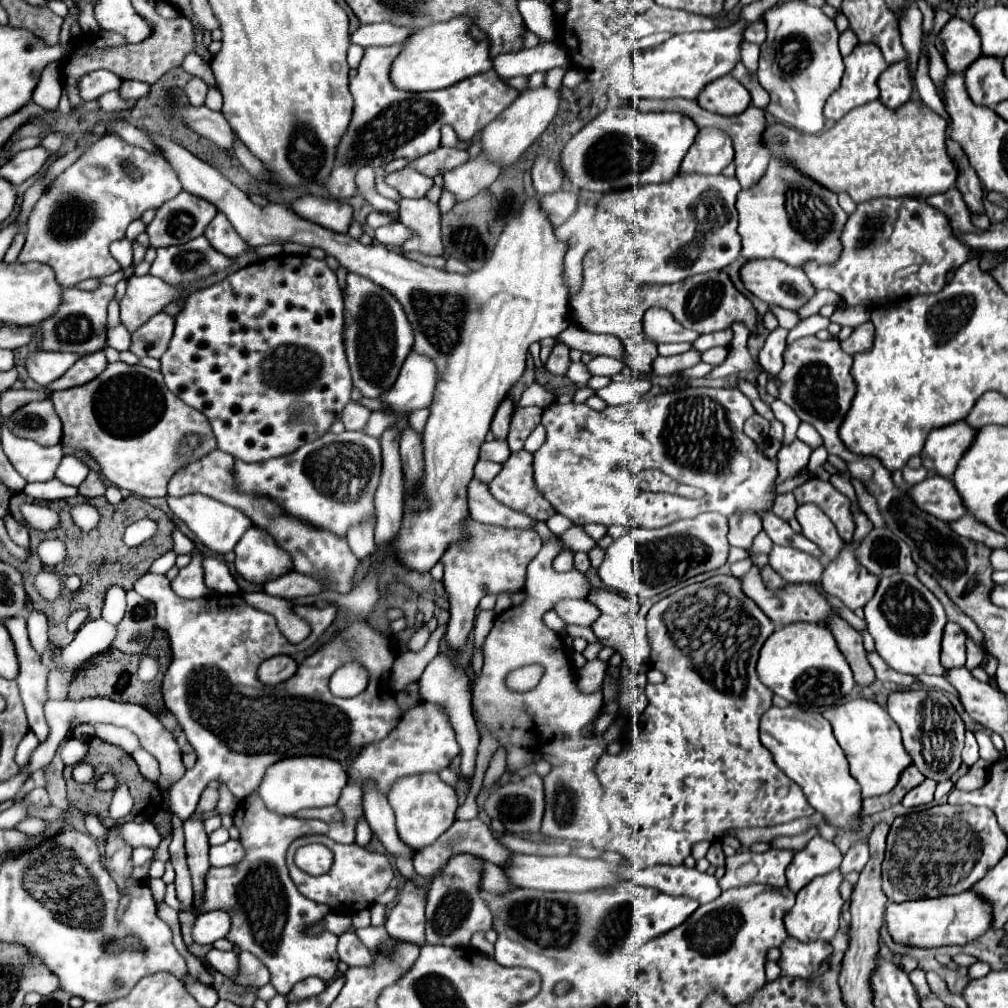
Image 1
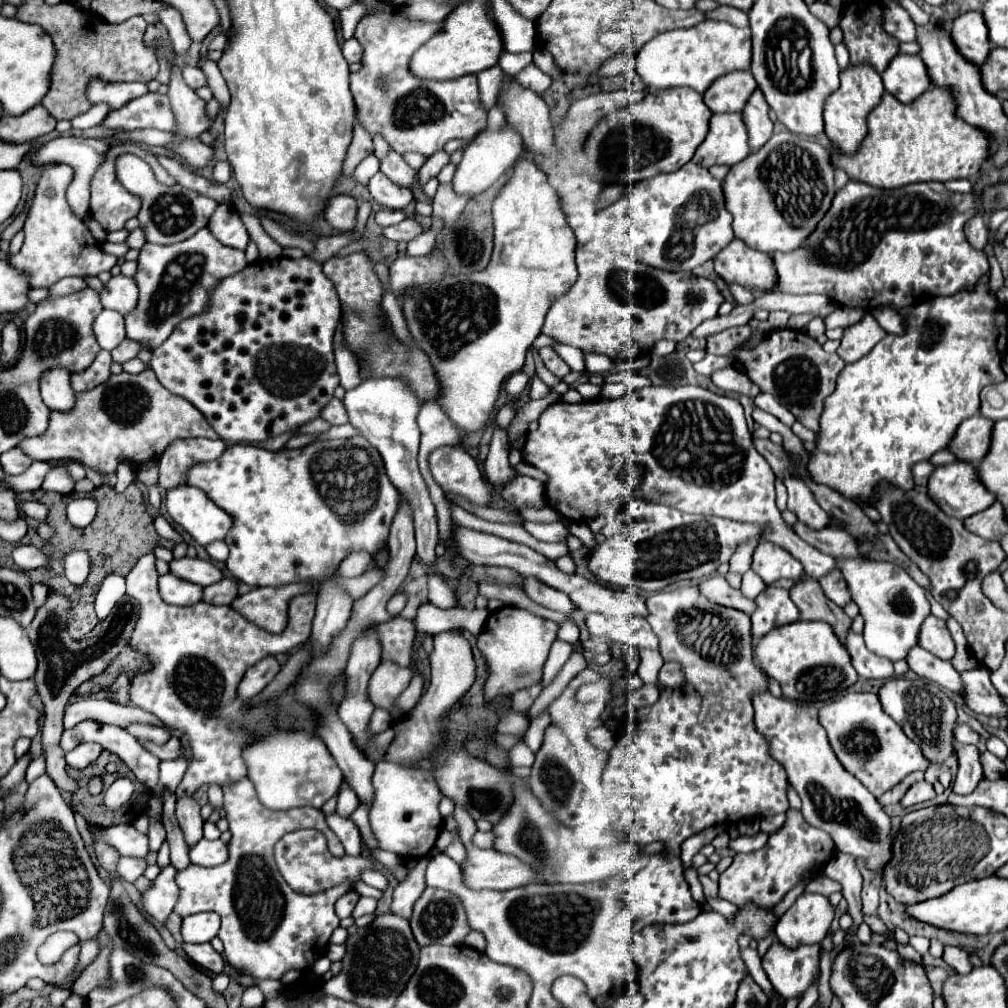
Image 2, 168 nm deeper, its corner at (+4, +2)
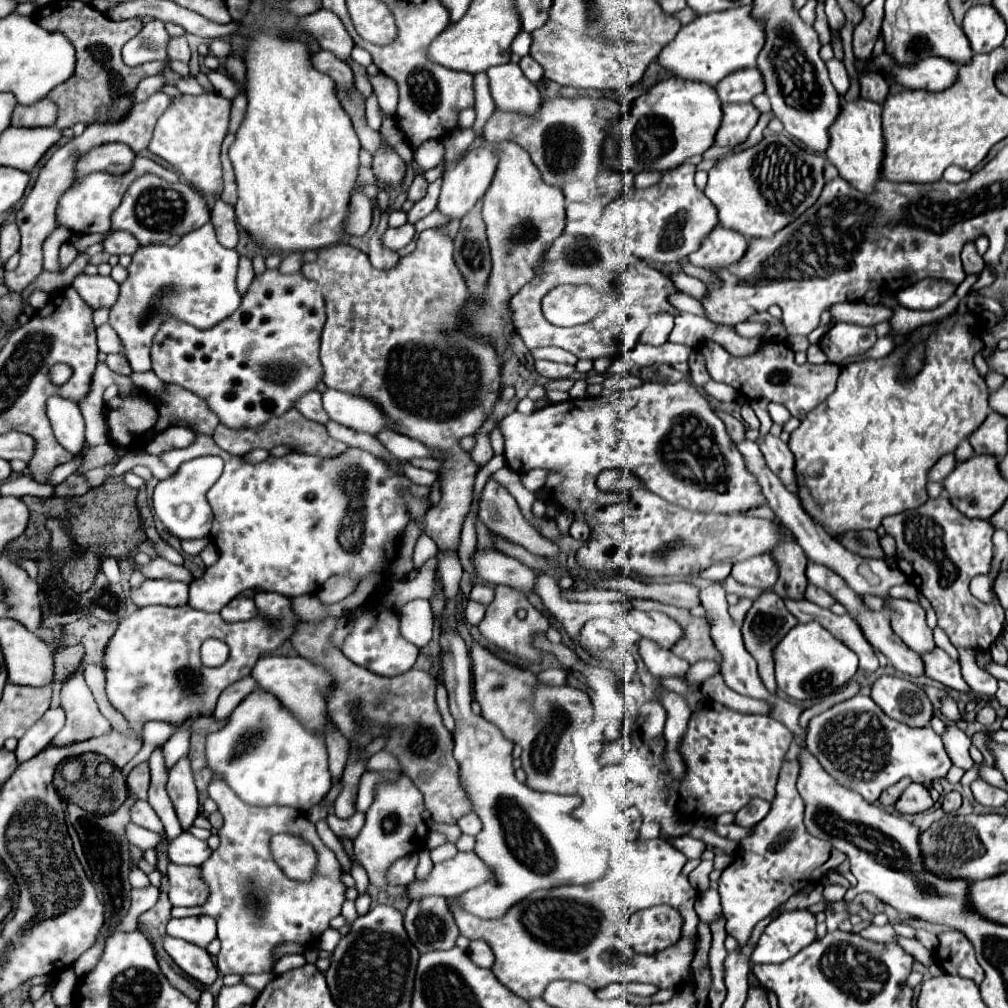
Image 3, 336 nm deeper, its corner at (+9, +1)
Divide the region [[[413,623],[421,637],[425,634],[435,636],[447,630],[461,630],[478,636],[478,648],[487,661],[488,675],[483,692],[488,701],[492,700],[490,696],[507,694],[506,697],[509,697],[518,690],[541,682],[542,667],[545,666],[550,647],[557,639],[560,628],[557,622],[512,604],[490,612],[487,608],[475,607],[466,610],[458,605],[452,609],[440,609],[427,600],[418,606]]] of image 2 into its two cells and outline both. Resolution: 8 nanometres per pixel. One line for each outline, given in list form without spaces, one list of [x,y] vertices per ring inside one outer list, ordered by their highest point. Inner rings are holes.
[[[425,600],[418,606],[413,623],[421,637],[425,634],[435,636],[447,630],[461,630],[478,636],[489,614],[487,608],[478,607],[466,610],[457,605],[452,609],[440,609]]]
[[[505,605],[489,614],[484,627],[478,635],[478,648],[487,661],[488,675],[485,682],[485,699],[492,700],[490,696],[500,696],[507,694],[506,697],[514,695],[516,691],[523,688],[529,688],[536,683],[540,683],[542,679],[543,666],[548,659],[550,647],[557,639],[557,633],[560,626],[557,622],[544,619],[532,611],[517,606]]]

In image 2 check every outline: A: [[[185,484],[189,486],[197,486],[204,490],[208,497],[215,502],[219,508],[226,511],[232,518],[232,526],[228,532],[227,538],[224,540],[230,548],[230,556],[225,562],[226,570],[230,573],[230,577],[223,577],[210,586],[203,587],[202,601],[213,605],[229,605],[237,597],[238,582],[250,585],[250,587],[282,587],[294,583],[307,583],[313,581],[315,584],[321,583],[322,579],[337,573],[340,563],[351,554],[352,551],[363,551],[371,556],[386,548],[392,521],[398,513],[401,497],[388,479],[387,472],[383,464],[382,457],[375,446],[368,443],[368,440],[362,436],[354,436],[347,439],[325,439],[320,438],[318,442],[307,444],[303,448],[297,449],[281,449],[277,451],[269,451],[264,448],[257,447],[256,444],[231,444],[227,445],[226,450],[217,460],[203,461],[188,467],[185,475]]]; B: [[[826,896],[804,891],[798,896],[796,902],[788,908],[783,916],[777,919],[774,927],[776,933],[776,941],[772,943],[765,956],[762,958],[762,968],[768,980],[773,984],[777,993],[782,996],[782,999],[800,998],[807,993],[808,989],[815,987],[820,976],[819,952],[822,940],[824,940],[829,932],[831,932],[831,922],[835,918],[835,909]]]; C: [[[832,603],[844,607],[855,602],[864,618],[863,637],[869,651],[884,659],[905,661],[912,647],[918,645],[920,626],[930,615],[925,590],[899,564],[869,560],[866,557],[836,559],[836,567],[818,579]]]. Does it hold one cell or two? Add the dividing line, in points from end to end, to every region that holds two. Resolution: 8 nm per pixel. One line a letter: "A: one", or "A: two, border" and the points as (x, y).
A: one
B: two, border (776, 940), (789, 948), (795, 948), (804, 944), (819, 944)
C: two, border (837, 566), (845, 583), (852, 600)

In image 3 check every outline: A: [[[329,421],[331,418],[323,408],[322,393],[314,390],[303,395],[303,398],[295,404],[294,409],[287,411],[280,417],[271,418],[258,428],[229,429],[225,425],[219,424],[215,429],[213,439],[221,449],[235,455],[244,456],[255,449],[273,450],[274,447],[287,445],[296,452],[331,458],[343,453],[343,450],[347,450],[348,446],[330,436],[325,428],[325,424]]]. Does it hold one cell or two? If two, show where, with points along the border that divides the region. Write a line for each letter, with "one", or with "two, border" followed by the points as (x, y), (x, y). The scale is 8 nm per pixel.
A: two, border (295, 408), (306, 418), (324, 425)

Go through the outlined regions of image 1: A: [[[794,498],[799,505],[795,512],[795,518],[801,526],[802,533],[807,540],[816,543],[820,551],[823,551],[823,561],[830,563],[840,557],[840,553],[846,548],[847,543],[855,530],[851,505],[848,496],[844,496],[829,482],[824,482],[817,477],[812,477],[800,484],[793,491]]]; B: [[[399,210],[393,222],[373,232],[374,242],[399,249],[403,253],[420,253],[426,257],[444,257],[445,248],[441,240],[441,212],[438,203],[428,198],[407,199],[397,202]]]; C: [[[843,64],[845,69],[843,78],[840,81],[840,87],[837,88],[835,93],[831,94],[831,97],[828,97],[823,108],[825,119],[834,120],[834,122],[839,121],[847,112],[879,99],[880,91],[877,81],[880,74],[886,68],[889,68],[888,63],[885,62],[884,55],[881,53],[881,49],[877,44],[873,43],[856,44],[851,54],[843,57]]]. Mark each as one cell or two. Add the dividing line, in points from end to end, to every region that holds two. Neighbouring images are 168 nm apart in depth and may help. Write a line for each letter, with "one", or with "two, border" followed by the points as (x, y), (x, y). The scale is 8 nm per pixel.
A: two, border (799, 506), (805, 502), (813, 502), (847, 542)
B: two, border (394, 217), (411, 232), (411, 235), (399, 248)
C: one

